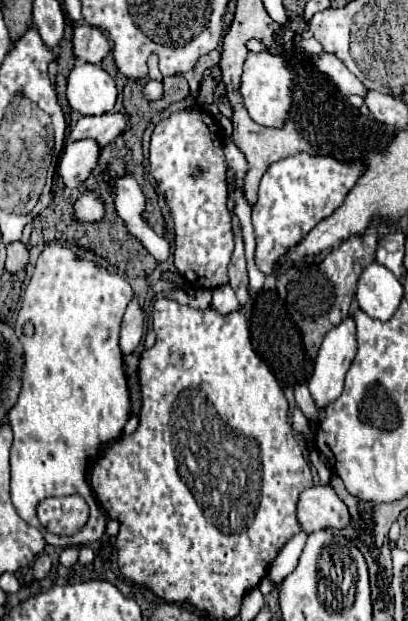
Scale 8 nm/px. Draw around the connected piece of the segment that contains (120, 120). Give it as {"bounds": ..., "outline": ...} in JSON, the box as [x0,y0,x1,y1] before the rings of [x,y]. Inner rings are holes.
{"bounds":[69,113,125,149],"outline":[[[105,113],[99,117],[81,117],[69,131],[71,141],[93,139],[101,149],[111,145],[125,131],[125,117],[121,113]]]}

